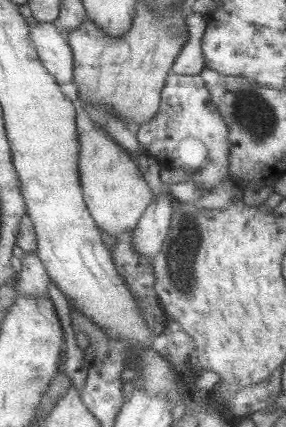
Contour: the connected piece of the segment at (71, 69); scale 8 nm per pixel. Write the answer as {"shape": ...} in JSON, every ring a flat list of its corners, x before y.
{"shape":[[38,23,33,26,32,39,40,50,41,60,56,75,59,84,69,84,76,80,73,45,56,23]]}

